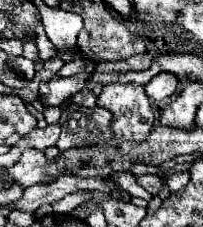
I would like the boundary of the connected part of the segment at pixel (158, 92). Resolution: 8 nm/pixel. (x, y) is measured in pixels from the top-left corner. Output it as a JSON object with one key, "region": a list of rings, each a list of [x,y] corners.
{"region":[[[163,71],[163,73],[155,75],[155,77],[145,85],[145,93],[147,93],[149,99],[153,99],[153,101],[159,103],[159,101],[175,95],[177,85],[179,85],[179,79],[177,79],[173,73],[165,73],[165,71]]]}

